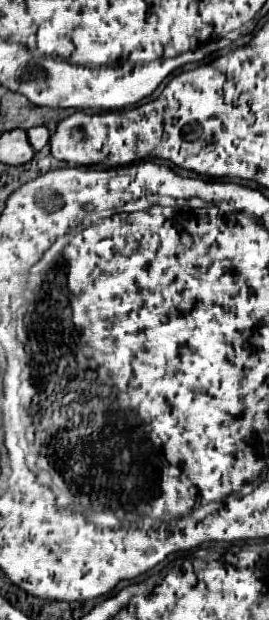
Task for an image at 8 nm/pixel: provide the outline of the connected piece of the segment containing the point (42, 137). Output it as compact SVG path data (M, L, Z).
M42 125L32 127L26 133L28 133L28 141L30 141L30 145L32 145L34 151L40 151L50 141L50 131L46 127L42 127Z

